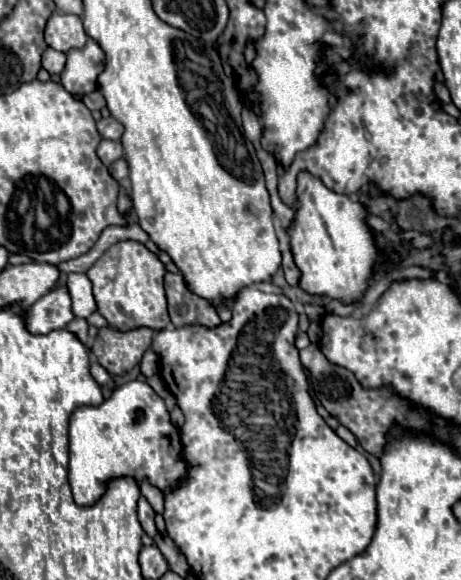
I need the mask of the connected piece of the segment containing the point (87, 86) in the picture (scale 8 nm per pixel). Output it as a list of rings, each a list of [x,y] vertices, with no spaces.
[[[88,38],[84,48],[74,48],[66,52],[66,66],[60,74],[60,84],[70,94],[90,94],[96,90],[96,78],[104,66],[102,48]]]

